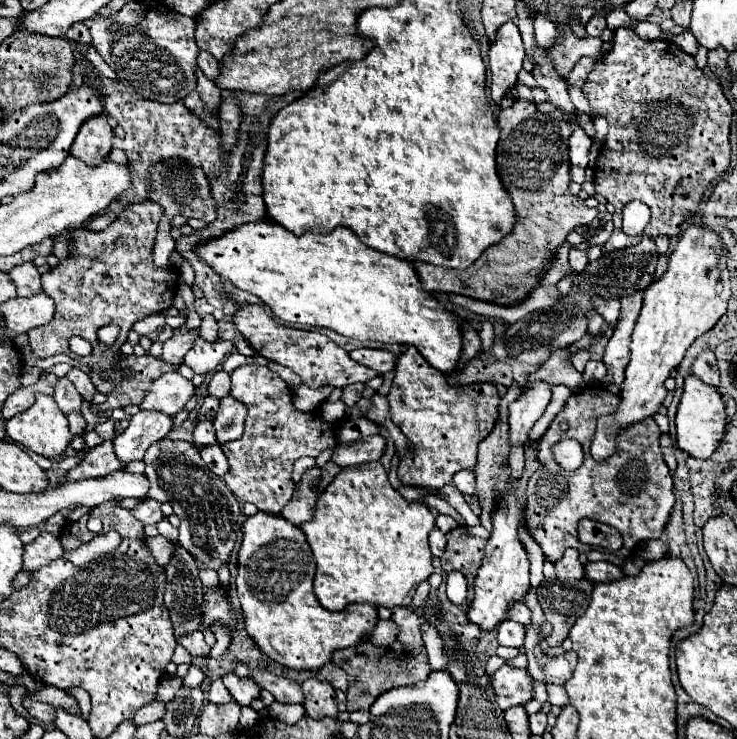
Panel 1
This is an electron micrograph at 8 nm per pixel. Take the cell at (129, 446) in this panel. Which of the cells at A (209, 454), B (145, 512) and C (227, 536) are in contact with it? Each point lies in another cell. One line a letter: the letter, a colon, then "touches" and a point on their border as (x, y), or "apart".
A: apart
B: apart
C: touches (151, 444)

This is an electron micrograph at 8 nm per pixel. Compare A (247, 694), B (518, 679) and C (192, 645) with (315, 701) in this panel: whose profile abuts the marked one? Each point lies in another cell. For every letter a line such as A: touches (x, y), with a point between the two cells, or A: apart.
A: apart
B: apart
C: apart

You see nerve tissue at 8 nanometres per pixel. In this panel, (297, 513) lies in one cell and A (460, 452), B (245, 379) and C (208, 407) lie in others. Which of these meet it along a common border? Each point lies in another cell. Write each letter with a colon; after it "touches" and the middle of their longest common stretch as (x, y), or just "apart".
A: apart
B: touches (290, 499)
C: apart

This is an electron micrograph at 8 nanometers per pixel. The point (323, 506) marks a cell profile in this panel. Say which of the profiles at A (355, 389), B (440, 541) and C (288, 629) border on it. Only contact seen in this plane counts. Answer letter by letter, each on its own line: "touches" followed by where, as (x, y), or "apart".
A: apart
B: touches (428, 542)
C: touches (313, 581)

